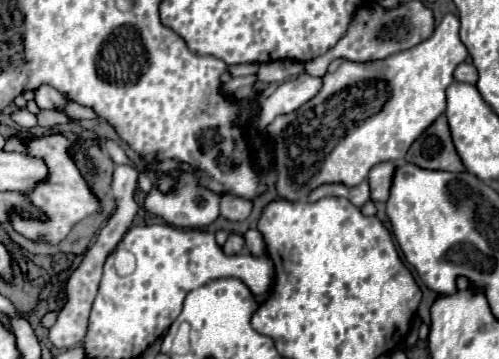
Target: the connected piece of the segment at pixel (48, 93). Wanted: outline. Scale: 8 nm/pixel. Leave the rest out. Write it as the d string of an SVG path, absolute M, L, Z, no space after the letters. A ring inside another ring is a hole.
M41 85L35 91L35 101L37 101L39 109L53 109L53 111L63 111L71 103L65 93L59 93L57 89L53 89L49 85Z

